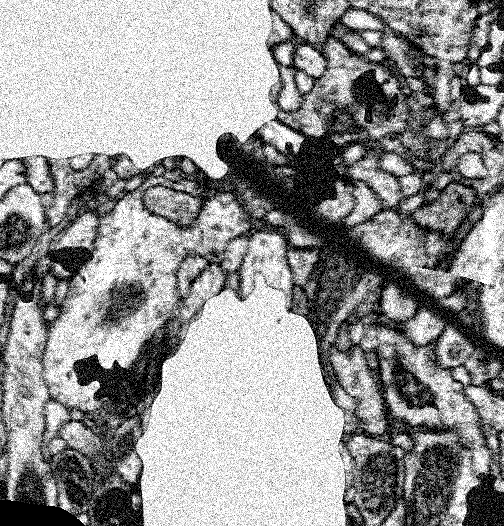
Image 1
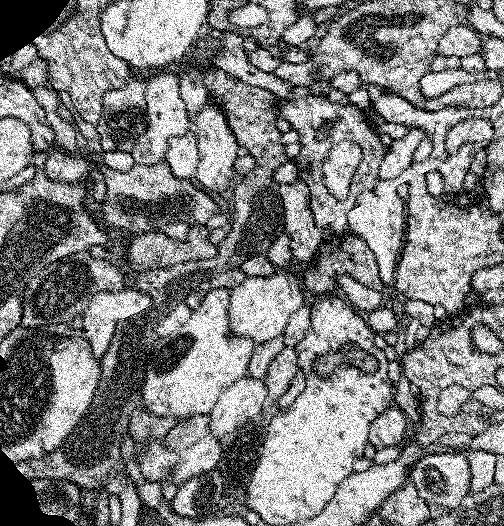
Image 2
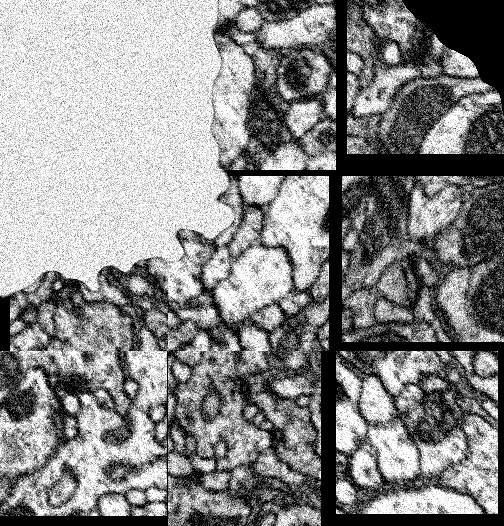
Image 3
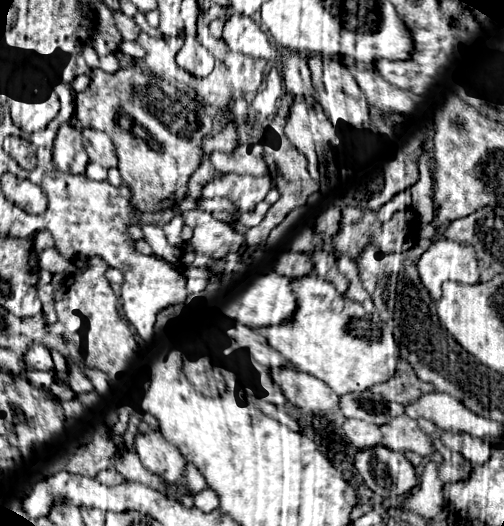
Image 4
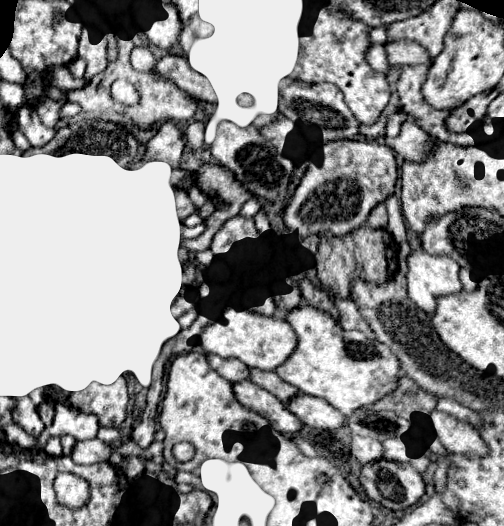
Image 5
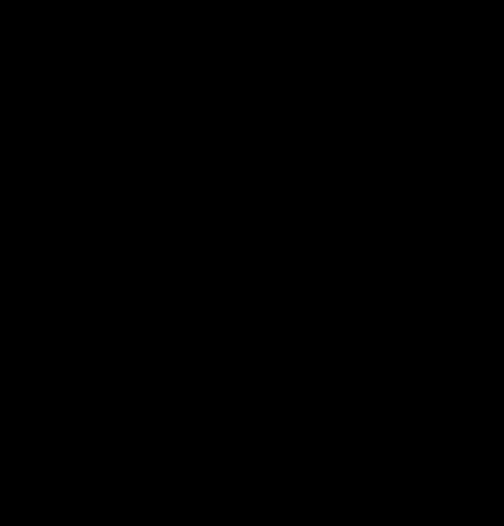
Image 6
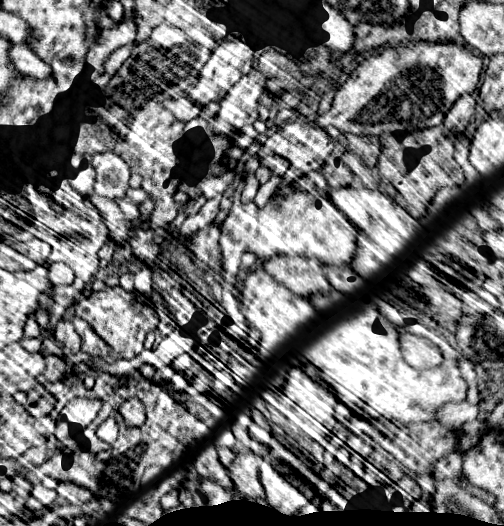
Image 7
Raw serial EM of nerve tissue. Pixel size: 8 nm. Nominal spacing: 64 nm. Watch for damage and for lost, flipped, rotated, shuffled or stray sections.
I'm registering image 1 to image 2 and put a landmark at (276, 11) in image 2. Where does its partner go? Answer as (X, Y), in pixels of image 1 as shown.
(456, 144)

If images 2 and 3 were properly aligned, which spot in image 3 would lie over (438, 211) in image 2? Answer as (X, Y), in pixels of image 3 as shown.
(92, 372)

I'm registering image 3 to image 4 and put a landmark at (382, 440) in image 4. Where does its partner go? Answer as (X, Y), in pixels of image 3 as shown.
(313, 107)

